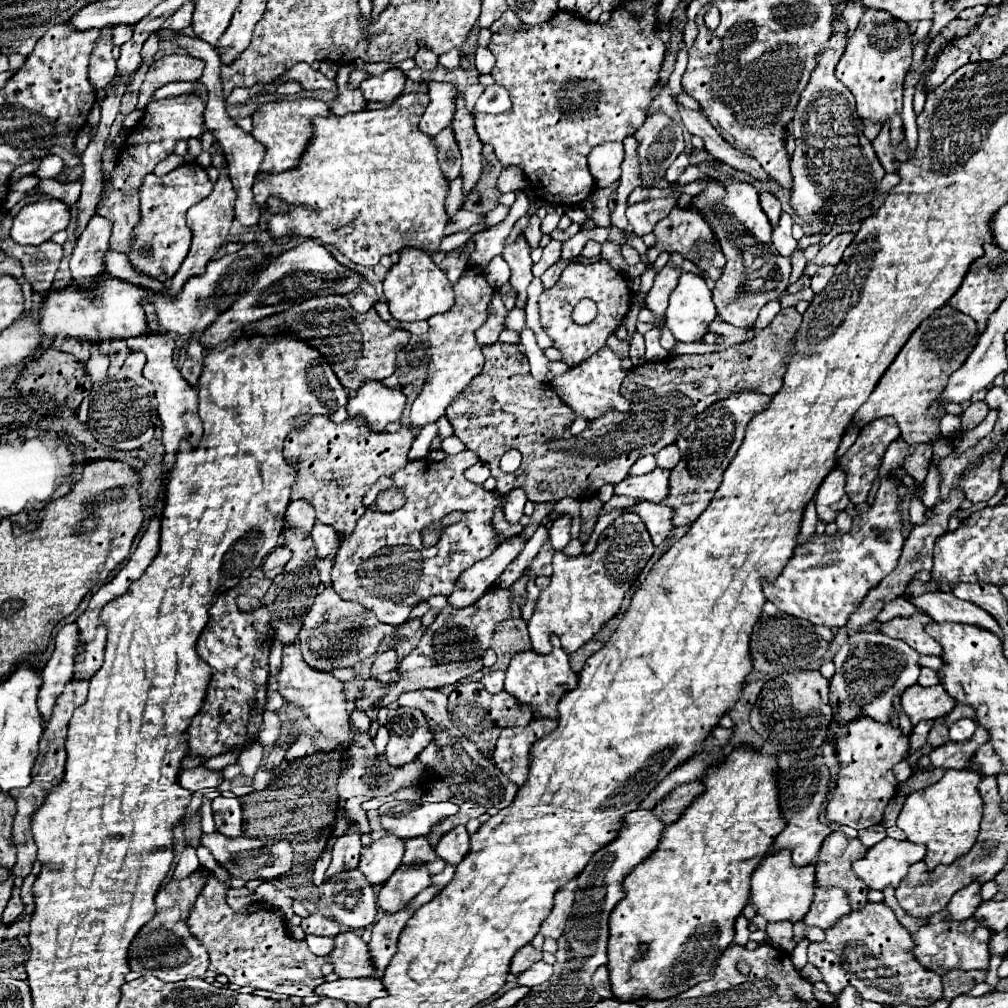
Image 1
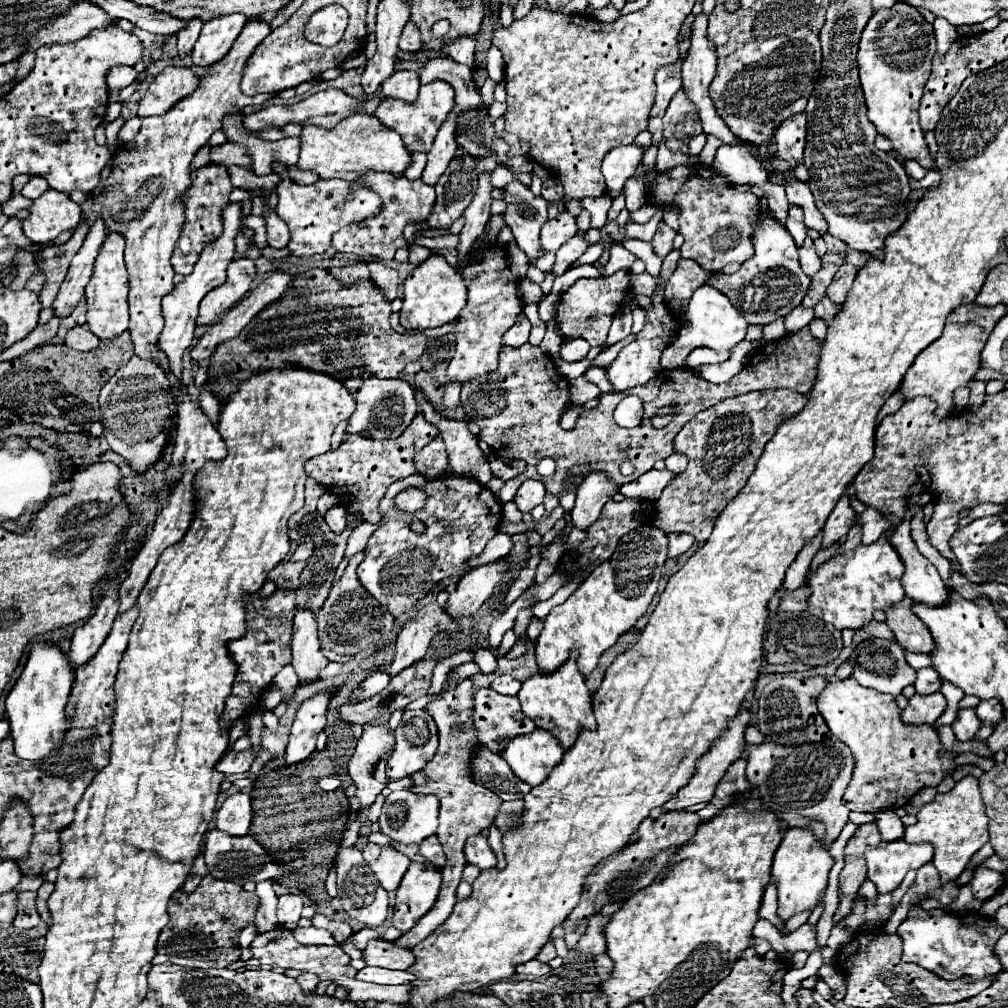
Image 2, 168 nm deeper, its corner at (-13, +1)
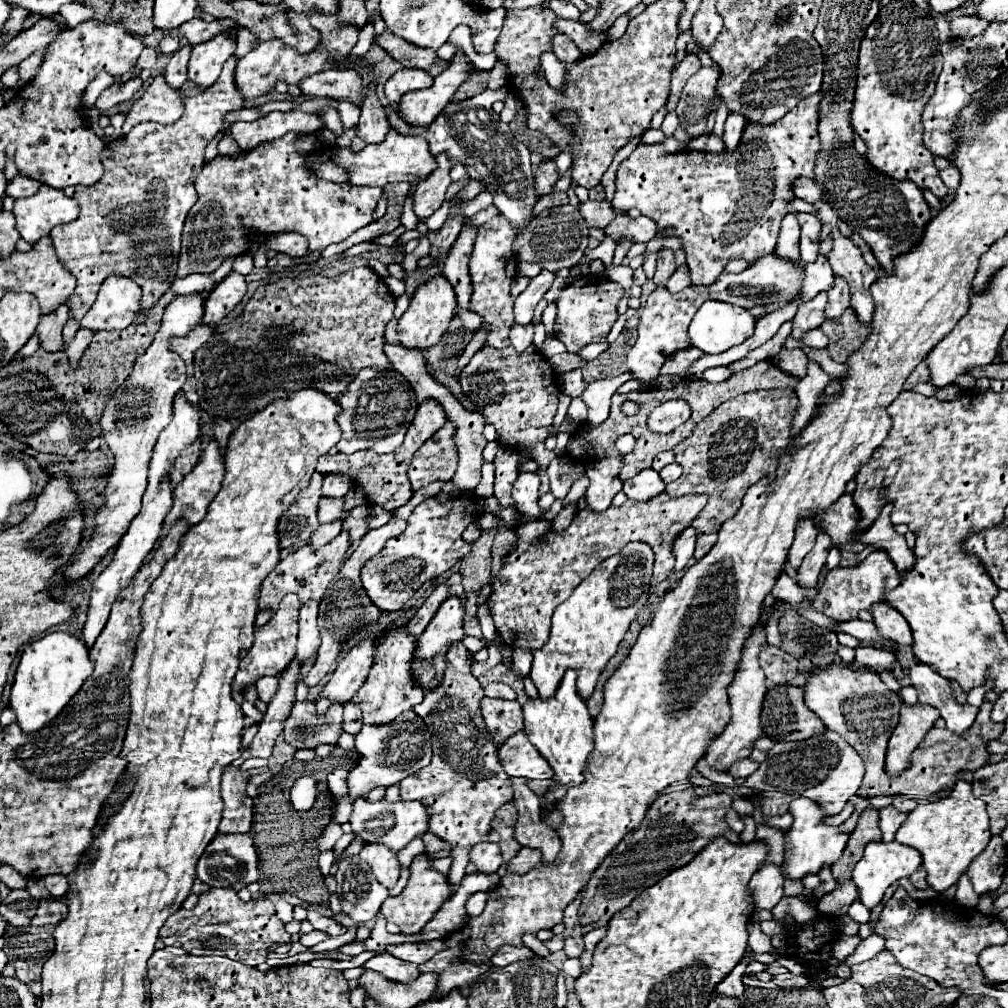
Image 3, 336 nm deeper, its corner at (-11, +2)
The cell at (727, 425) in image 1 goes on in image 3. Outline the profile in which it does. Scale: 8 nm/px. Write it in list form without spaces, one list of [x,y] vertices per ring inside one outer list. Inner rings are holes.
[[[757,390],[723,402],[693,428],[693,434],[675,448],[675,462],[683,466],[679,480],[665,486],[669,496],[705,494],[707,506],[691,522],[697,530],[695,558],[703,558],[717,542],[719,526],[733,518],[741,506],[745,490],[763,474],[775,474],[775,454],[791,442],[791,424],[799,408],[793,390]]]

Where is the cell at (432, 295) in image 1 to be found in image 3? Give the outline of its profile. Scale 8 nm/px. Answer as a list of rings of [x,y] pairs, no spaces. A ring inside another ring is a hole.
[[[433,276],[431,280],[417,286],[409,308],[399,318],[399,324],[397,324],[399,342],[405,348],[429,348],[429,346],[433,346],[435,342],[439,342],[443,332],[449,328],[449,322],[455,316],[455,310],[457,310],[457,296],[453,292],[453,286],[447,282],[447,278]]]

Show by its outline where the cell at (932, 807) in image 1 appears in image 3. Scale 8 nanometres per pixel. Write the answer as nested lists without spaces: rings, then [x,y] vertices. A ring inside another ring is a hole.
[[[959,780],[945,800],[919,804],[897,832],[897,842],[917,848],[923,854],[923,868],[927,870],[927,882],[933,890],[943,892],[949,886],[957,884],[959,876],[967,870],[971,860],[981,854],[989,840],[989,816],[983,806],[983,800],[971,794],[971,784]]]

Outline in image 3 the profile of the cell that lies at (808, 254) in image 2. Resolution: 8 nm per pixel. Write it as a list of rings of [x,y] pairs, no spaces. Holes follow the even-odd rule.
[[[819,256],[815,262],[805,264],[805,282],[801,290],[801,300],[811,300],[821,290],[829,290],[833,282],[833,270],[827,258]]]

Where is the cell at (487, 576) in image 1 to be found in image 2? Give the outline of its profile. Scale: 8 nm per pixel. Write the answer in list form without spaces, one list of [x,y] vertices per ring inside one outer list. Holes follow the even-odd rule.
[[[495,561],[471,569],[459,583],[455,593],[449,595],[445,603],[445,613],[451,619],[461,619],[477,613],[477,609],[493,595],[497,585],[501,585],[503,575],[507,573],[505,561]]]

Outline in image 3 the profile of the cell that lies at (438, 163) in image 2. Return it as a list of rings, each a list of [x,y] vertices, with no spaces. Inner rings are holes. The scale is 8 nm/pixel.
[[[447,152],[437,154],[435,162],[437,162],[437,168],[431,174],[427,174],[427,178],[423,182],[419,182],[419,186],[415,190],[413,202],[415,202],[415,214],[419,216],[419,220],[425,220],[441,206],[441,202],[445,200],[447,186],[451,184],[449,170],[451,170],[453,162],[451,162],[449,154]]]

